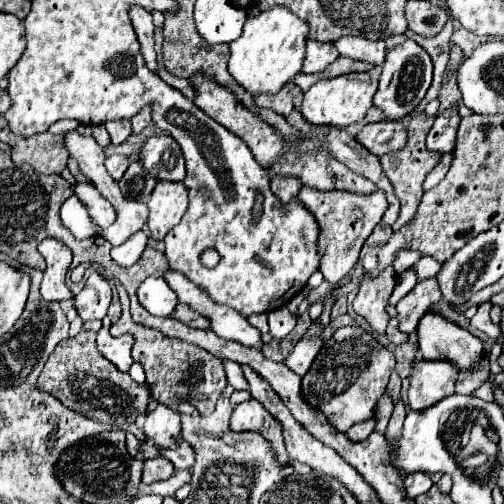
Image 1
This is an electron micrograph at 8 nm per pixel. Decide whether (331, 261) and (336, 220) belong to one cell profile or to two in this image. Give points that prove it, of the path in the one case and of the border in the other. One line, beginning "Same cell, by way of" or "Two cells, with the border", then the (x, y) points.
Same cell, by way of (329, 241)

